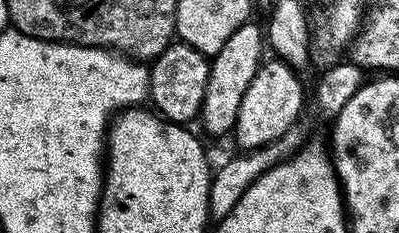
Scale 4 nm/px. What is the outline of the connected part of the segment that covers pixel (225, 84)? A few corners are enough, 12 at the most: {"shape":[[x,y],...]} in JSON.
{"shape":[[248,22],[210,60],[200,125],[229,137],[263,59]]}

